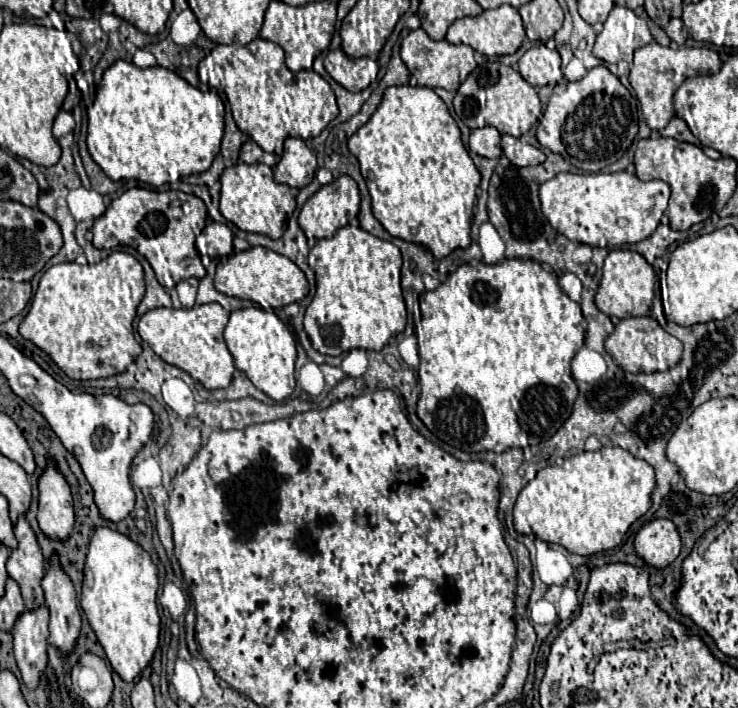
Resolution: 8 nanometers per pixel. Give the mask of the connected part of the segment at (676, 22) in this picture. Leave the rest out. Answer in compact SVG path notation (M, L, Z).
M672 19L672 21L668 23L668 27L666 27L666 35L668 35L674 43L684 45L684 41L686 41L688 33L686 33L686 29L684 29L682 19Z

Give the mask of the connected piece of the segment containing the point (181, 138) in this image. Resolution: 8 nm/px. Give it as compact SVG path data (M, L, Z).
M116 61L104 71L93 104L87 109L87 118L87 148L100 169L114 181L138 179L154 187L206 171L220 153L224 133L224 103L216 91L204 93L170 69L158 65L140 69L126 61Z

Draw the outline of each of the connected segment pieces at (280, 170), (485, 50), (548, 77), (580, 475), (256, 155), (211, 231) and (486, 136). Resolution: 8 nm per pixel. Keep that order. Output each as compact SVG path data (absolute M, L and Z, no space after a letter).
M288 137L280 163L274 167L276 183L284 183L294 189L306 187L316 173L316 155L302 139Z
M500 5L496 9L488 9L476 17L462 17L462 19L454 21L446 33L448 43L464 43L464 45L472 47L476 53L486 55L486 57L500 57L500 55L516 53L518 47L522 45L524 37L526 37L526 33L524 33L520 13L518 13L518 9L514 9L510 5Z
M536 45L520 57L518 71L532 87L556 85L562 79L560 55L558 51L550 51L546 45Z
M602 447L598 451L582 451L564 459L560 465L548 465L520 491L514 505L514 527L520 535L534 535L546 543L556 543L576 555L594 555L614 549L622 543L630 525L650 509L650 493L654 489L654 469L622 447Z
M246 141L240 149L240 159L244 163L260 163L262 155L264 155L264 151L254 141Z
M212 221L196 237L195 245L201 256L224 257L233 252L234 235L226 224Z
M482 127L482 129L474 129L470 133L470 151L494 159L502 155L502 147L500 147L500 133L494 127Z

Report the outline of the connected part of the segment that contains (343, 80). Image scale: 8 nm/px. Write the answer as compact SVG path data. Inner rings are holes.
M334 49L326 55L324 67L328 75L348 91L366 89L378 75L378 63L372 57L352 59L342 49Z

